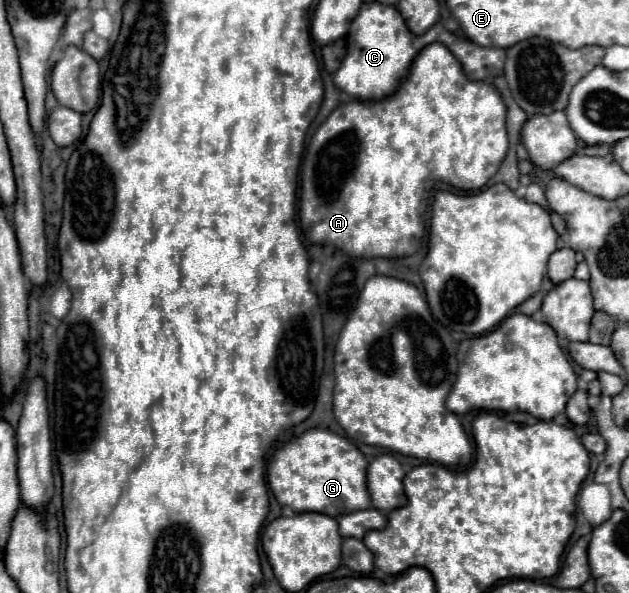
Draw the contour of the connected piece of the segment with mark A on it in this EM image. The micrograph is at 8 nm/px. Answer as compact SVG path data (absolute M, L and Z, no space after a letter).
M432 43L420 51L420 55L414 59L408 77L402 81L400 89L382 99L382 101L350 101L346 105L336 107L330 117L318 127L314 137L308 143L306 149L306 159L302 167L302 193L300 193L300 225L310 243L316 245L332 245L340 249L342 253L350 253L350 257L382 257L382 259L398 259L398 257L408 257L414 255L424 239L424 213L428 205L426 187L432 187L436 181L450 183L456 189L462 191L472 191L484 187L498 167L502 165L504 157L508 151L508 137L506 137L506 105L500 97L500 93L494 89L494 85L486 81L470 81L466 79L462 65L458 59L442 45L442 43Z

